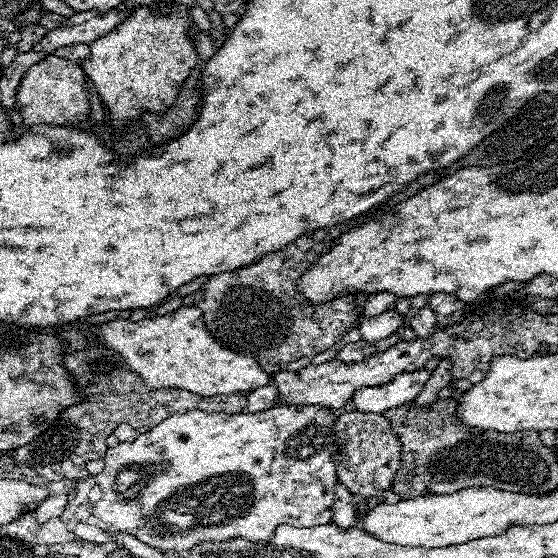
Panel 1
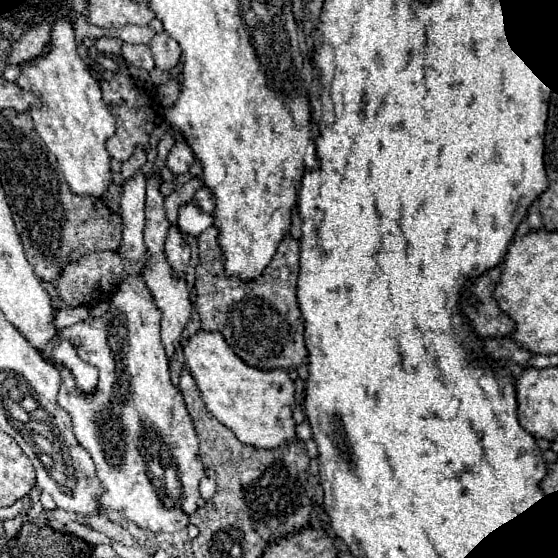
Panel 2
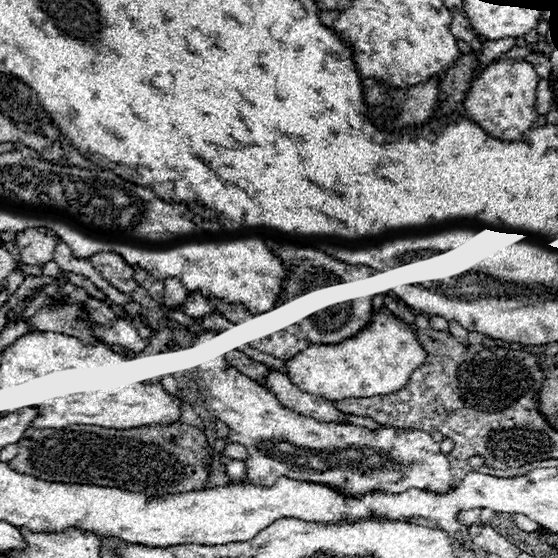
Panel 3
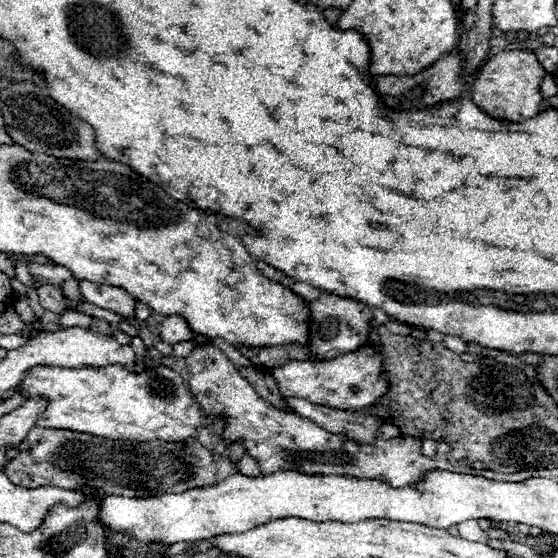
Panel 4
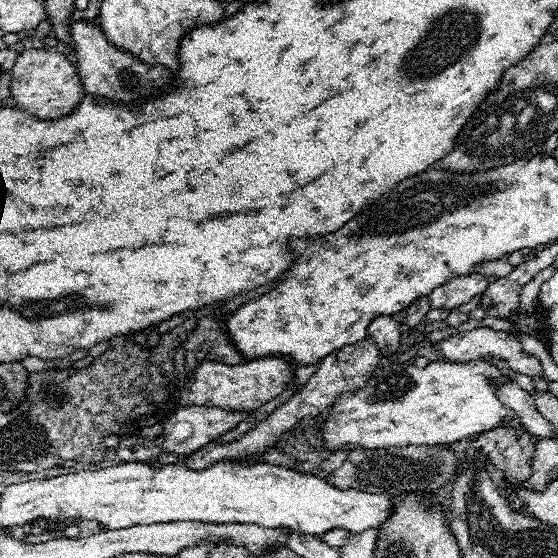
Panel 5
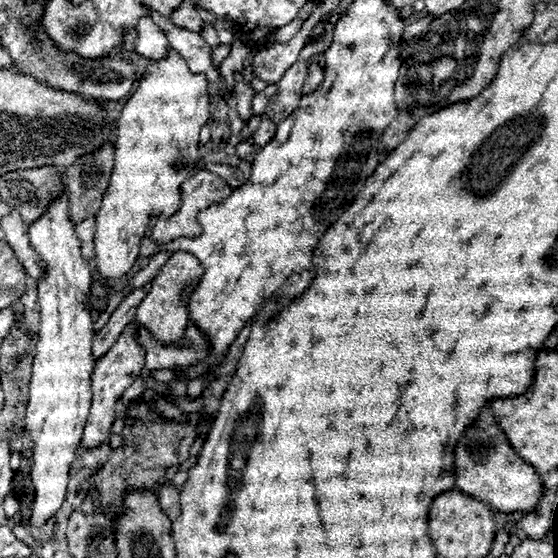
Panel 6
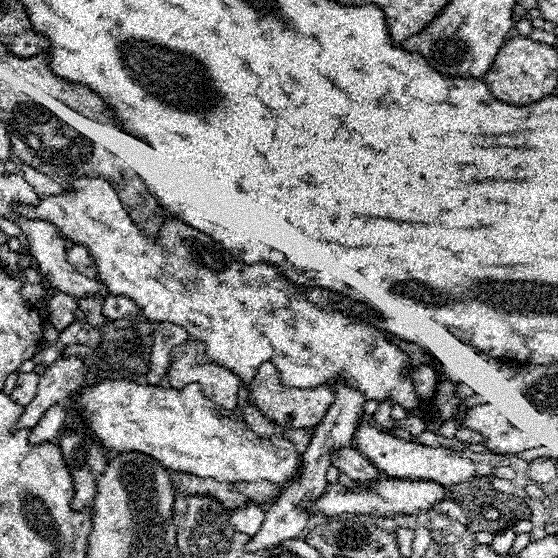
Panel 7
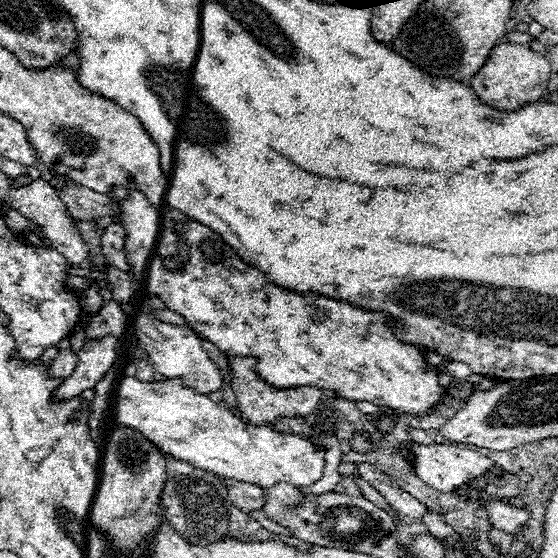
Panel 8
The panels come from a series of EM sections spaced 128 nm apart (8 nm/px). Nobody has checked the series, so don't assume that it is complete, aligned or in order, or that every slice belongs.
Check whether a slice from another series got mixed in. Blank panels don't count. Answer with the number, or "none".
none

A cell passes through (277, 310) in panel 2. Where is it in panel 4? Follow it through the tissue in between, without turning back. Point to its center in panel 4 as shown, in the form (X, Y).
(339, 326)

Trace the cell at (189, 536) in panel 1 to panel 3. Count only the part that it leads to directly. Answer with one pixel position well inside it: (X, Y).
(394, 460)

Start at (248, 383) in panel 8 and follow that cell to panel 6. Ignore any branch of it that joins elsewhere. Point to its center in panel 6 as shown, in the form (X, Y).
(162, 311)

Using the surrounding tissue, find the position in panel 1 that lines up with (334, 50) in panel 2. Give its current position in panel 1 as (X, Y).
(459, 129)

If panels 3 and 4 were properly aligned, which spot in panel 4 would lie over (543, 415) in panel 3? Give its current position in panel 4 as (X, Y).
(539, 419)

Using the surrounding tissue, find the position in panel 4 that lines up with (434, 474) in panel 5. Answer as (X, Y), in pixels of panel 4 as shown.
(123, 474)

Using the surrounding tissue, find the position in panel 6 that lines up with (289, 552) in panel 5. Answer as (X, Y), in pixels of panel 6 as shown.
(7, 251)

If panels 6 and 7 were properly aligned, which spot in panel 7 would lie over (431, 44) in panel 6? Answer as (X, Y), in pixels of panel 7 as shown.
(33, 145)

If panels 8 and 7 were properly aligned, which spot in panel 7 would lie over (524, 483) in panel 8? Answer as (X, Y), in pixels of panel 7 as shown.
(527, 487)

